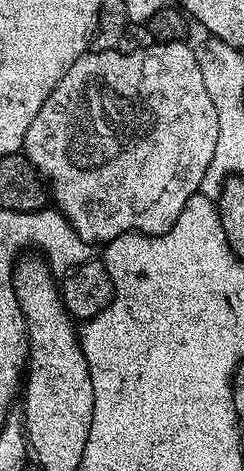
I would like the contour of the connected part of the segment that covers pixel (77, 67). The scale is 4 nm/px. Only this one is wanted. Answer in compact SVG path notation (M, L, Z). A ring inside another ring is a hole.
M187 41L157 42L129 54L119 48L86 52L81 58L74 60L74 64L70 64L66 76L58 80L54 92L46 96L46 104L38 108L38 116L34 116L30 128L26 128L22 153L44 179L55 209L67 216L68 223L74 228L74 232L78 232L78 236L82 236L82 240L107 244L123 234L165 234L175 224L190 199L200 193L202 176L206 176L206 168L210 168L210 159L214 156L214 144L218 144L218 112L214 112L214 104L206 92L196 51L188 45Z

